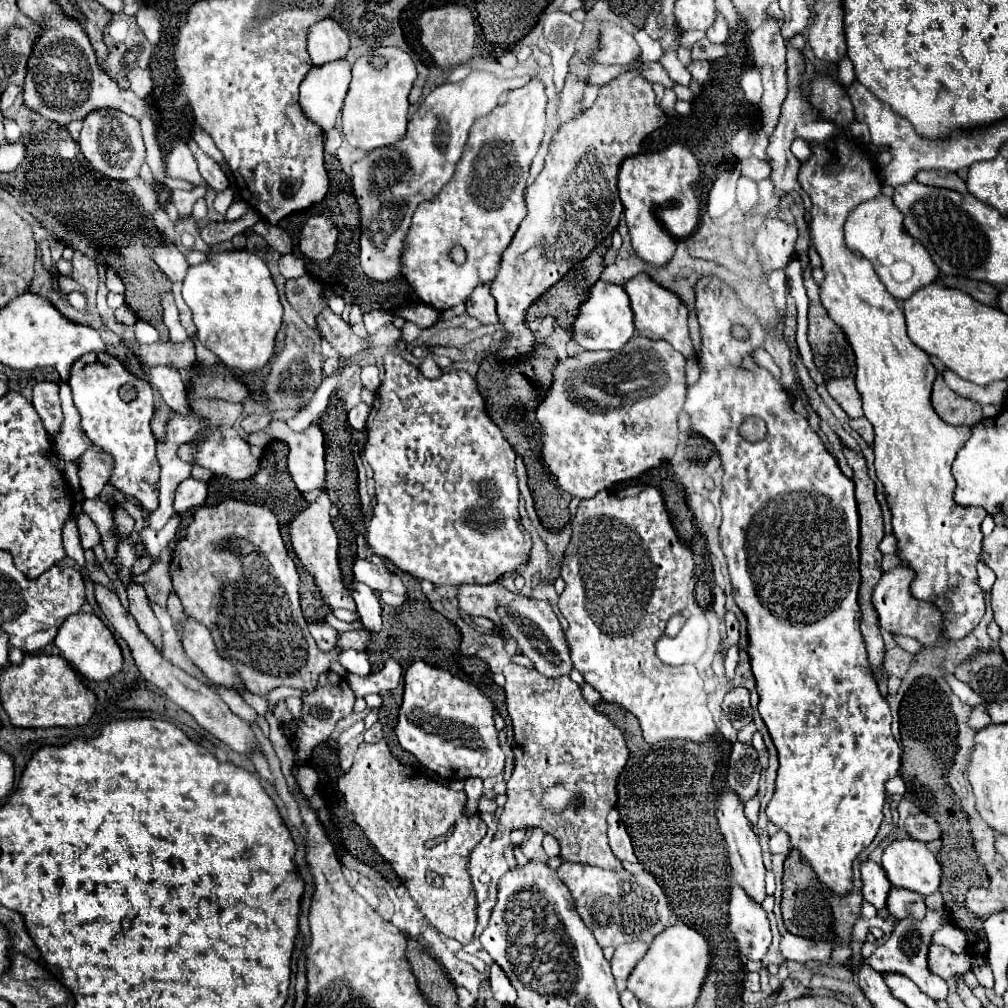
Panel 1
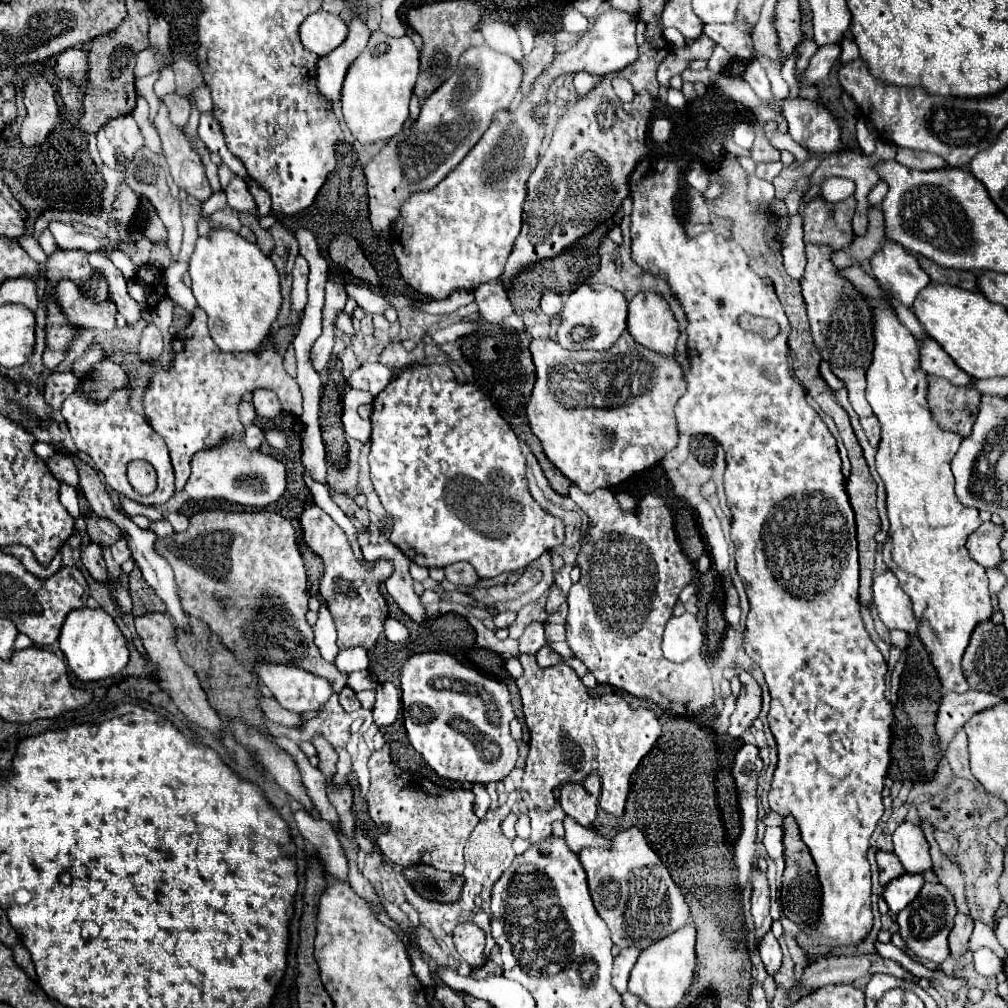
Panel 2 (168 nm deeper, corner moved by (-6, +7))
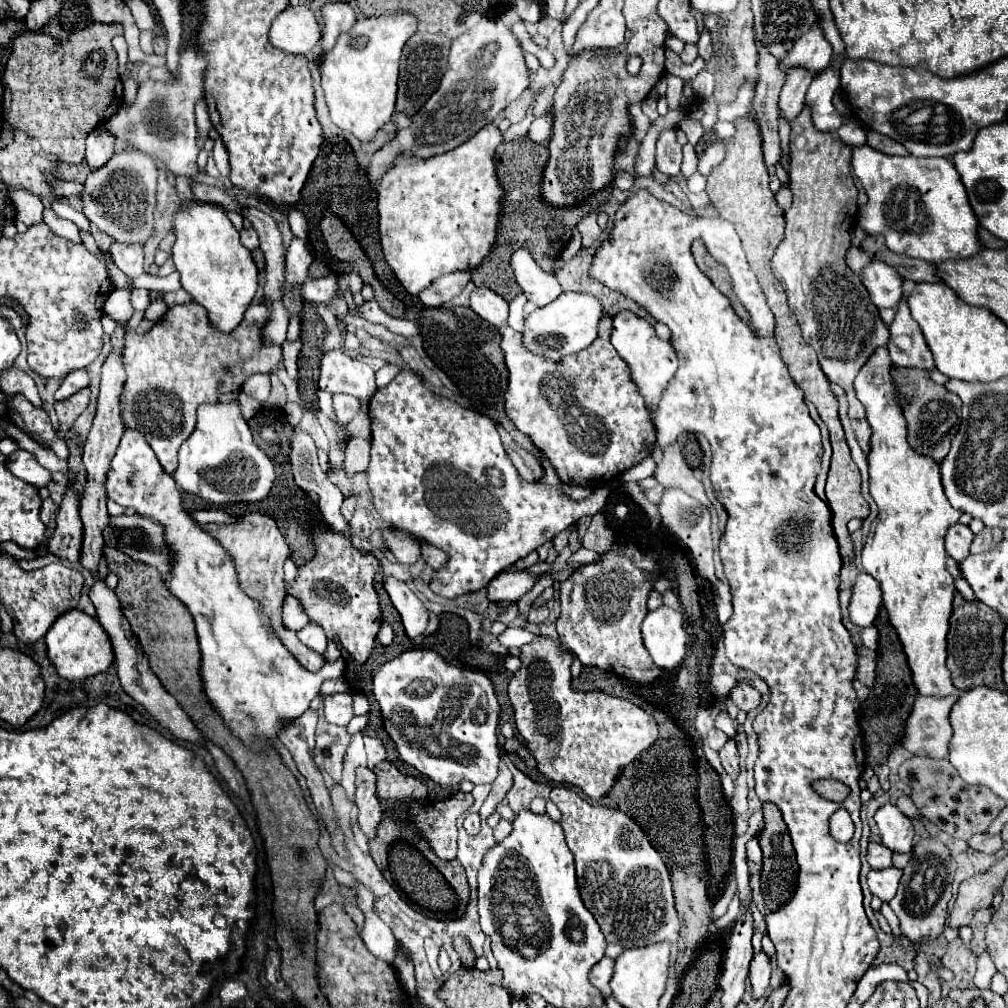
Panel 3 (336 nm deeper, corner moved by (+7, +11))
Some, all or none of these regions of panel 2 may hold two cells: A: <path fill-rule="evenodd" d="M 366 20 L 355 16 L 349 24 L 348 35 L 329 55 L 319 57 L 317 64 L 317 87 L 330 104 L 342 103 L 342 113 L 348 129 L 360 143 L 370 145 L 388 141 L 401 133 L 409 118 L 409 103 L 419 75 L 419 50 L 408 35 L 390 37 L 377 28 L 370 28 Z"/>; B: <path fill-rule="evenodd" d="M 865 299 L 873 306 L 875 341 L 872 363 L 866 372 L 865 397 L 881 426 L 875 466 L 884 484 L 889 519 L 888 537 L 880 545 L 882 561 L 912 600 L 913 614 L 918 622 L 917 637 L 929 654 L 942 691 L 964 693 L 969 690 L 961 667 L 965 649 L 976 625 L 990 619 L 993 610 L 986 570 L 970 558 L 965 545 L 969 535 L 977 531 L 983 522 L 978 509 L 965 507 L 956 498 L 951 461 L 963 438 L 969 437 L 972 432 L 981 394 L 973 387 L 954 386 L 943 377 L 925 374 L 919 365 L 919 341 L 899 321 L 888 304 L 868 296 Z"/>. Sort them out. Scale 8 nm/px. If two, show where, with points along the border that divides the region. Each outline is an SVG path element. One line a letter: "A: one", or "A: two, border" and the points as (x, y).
A: two, border (372, 29), (365, 46), (345, 71), (340, 89), (341, 100)
B: two, border (927, 375), (925, 400), (931, 418), (944, 430), (957, 433), (962, 438)

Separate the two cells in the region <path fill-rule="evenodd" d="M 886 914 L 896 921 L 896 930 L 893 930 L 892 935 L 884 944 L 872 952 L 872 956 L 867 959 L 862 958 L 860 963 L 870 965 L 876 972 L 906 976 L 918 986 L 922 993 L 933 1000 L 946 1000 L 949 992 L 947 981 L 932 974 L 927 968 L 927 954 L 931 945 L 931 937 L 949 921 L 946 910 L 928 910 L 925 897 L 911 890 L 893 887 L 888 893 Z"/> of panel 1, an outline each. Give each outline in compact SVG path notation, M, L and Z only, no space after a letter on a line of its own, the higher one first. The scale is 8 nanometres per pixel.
M891 888L886 902L886 914L895 921L905 918L923 919L928 912L925 897L904 888Z
M945 909L938 911L928 910L920 921L910 918L896 921L896 930L893 930L888 940L881 946L878 946L872 952L872 956L867 959L862 958L860 963L870 965L876 972L897 973L906 976L906 978L909 978L909 980L912 980L918 986L922 993L933 998L933 1000L946 1000L949 992L947 981L928 970L927 954L928 948L931 945L932 935L937 933L937 930L942 929L948 921L949 916Z

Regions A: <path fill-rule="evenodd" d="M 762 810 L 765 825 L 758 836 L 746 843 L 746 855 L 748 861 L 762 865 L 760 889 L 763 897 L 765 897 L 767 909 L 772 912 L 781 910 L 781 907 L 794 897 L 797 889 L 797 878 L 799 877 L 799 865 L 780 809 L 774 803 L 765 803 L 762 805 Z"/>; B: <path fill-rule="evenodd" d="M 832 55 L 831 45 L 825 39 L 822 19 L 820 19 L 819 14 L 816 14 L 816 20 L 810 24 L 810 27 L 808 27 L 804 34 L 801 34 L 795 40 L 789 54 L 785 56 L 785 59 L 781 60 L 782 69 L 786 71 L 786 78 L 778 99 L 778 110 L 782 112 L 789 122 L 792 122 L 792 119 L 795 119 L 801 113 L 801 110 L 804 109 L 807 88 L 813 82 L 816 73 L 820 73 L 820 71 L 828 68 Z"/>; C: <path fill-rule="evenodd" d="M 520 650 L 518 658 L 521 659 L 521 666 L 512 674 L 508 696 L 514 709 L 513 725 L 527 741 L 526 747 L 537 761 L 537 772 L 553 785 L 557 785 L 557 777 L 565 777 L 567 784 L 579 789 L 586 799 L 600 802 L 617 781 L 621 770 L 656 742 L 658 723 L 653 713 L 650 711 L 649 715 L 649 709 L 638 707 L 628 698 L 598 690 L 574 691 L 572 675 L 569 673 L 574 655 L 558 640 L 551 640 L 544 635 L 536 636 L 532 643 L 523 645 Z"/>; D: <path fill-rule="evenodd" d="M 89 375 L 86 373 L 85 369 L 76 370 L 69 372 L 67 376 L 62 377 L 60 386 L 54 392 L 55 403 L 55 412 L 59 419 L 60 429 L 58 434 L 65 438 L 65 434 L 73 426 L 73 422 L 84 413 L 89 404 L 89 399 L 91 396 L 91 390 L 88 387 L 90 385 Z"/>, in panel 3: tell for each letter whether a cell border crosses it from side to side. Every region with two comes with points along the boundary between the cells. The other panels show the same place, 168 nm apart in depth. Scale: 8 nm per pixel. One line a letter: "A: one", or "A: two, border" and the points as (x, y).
A: two, border (758, 836), (760, 850), (762, 864)
B: two, border (786, 72), (791, 66), (802, 65), (815, 73)
C: one
D: two, border (87, 386), (64, 399), (56, 401)

